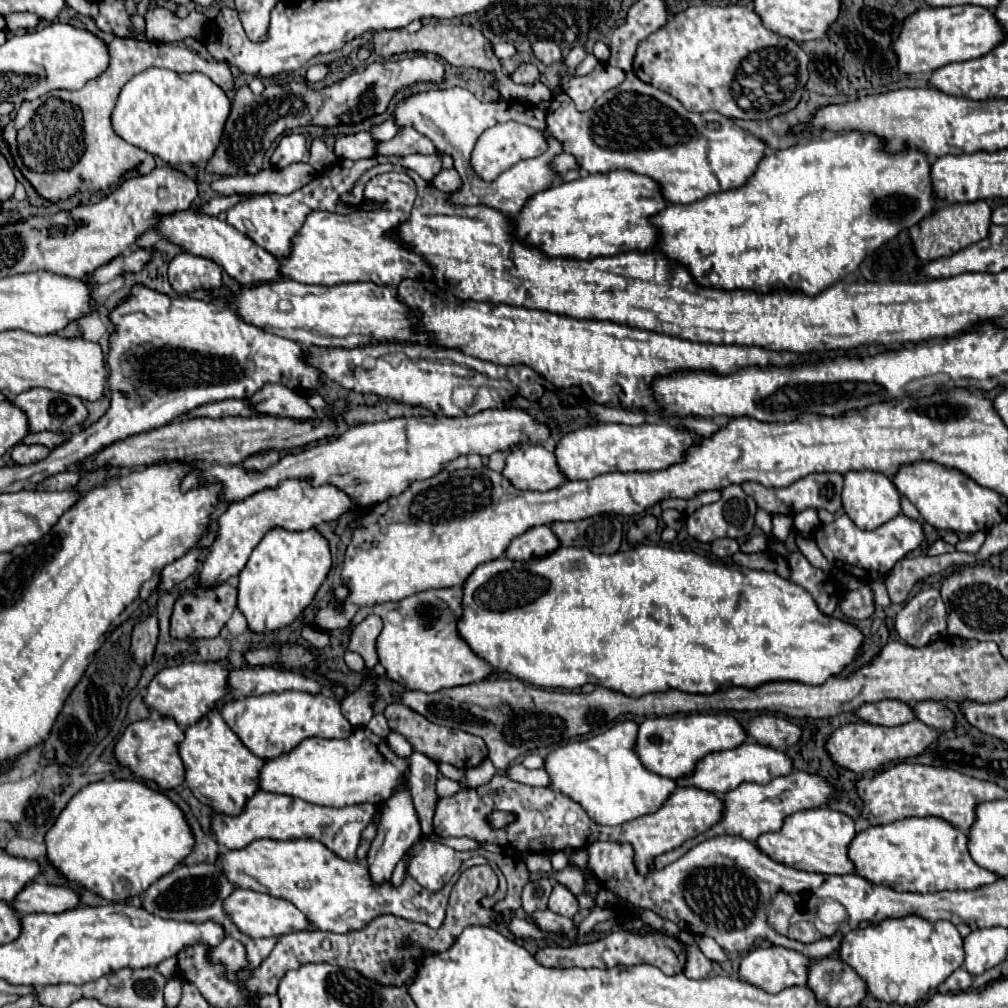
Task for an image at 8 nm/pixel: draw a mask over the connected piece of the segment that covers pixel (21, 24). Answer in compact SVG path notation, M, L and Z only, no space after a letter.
M8 14L6 16L6 28L10 32L20 32L20 30L32 30L40 22L38 16L34 14Z

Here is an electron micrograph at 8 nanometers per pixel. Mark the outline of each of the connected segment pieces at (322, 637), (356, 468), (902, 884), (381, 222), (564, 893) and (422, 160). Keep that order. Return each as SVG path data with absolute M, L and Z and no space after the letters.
M306 626L306 628L302 630L302 636L304 636L304 640L306 640L310 646L314 646L314 648L324 648L324 646L326 646L326 632L322 632L322 630L314 628L314 626Z
M490 408L474 416L446 418L446 416L412 416L394 418L374 424L358 424L340 434L340 438L316 444L312 448L286 454L278 464L256 474L246 472L238 466L208 466L196 474L190 474L182 482L182 490L194 488L200 482L220 482L224 484L222 500L238 502L256 490L274 488L286 478L306 478L312 476L312 484L334 484L342 488L358 506L374 506L386 498L398 496L412 482L436 476L448 462L458 456L478 454L492 456L494 452L504 452L516 446L542 444L552 436L554 428L550 422L538 422L534 416L520 408Z
M904 818L884 826L870 826L854 836L848 858L858 876L872 884L892 886L898 892L974 890L998 878L974 864L966 848L966 834L940 818Z
M388 172L372 178L366 184L364 197L380 202L380 208L376 210L356 210L348 214L336 214L336 212L310 212L296 236L292 238L292 248L288 256L276 258L280 262L280 276L288 280L296 280L302 284L322 284L322 286L336 286L346 282L374 282L378 286L396 286L404 278L416 278L416 280L430 280L432 268L412 250L406 250L400 242L390 238L390 232L404 222L410 216L414 201L417 196L414 180L404 172Z
M556 882L554 890L552 890L550 898L548 898L548 910L552 910L554 914L572 918L578 912L578 900L566 886Z
M412 154L412 156L392 156L392 164L404 166L408 170L414 170L424 180L432 180L442 170L442 156L440 154Z

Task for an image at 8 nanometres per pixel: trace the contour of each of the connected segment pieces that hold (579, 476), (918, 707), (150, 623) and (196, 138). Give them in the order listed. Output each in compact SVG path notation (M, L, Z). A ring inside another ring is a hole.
M596 424L574 430L558 440L556 462L566 480L590 480L606 472L654 472L664 470L684 458L688 446L696 442L696 434L680 430L676 424Z
M924 700L924 702L918 702L912 706L916 718L924 724L928 724L930 728L936 728L936 730L950 730L954 728L954 720L956 716L946 710L946 706L942 702L932 702L932 700Z
M150 614L142 622L138 622L132 630L130 650L132 650L136 664L146 666L152 660L156 640L158 640L158 618L154 614Z
M148 68L122 88L112 112L112 126L126 142L162 158L170 166L202 166L220 144L230 106L232 102L224 90L202 72L178 74L166 68Z

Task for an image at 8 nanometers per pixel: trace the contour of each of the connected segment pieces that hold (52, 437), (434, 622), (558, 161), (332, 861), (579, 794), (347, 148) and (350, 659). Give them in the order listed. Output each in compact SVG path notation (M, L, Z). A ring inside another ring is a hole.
M36 432L36 434L26 434L24 436L24 444L44 444L44 446L48 446L50 450L52 448L56 448L56 446L60 446L62 442L66 440L66 434L64 432Z
M460 586L426 590L412 594L400 602L360 608L350 626L360 624L368 614L380 616L384 628L376 638L376 652L380 664L386 668L386 676L410 690L438 692L442 688L484 680L492 672L492 666L480 660L456 632L456 622L462 614L460 602Z
M560 154L560 156L554 156L554 158L552 158L552 170L554 170L554 172L564 174L564 172L568 172L570 168L578 170L578 164L576 164L576 160L574 160L570 154Z
M268 838L254 840L242 850L220 852L218 866L236 888L250 888L276 898L284 898L292 902L300 912L304 912L304 916L308 916L312 928L338 934L360 930L372 918L382 914L394 914L410 922L422 922L430 928L438 928L446 914L450 888L456 882L452 878L440 892L428 892L410 876L406 876L404 884L398 888L394 888L390 882L374 884L366 866L346 862L330 852L324 844L310 838L288 842Z
M624 720L614 724L610 730L580 742L570 742L552 750L544 758L544 770L552 780L550 788L576 800L596 824L624 824L638 816L656 812L668 796L674 792L676 782L658 776L642 766L634 752L638 724Z
M368 132L338 136L334 142L334 154L340 160L342 158L350 158L350 160L374 158L376 156L376 140Z
M346 652L344 654L344 662L346 662L346 666L350 668L350 670L354 670L354 672L362 672L364 670L364 660L362 660L362 656L360 654L356 654L356 652Z

